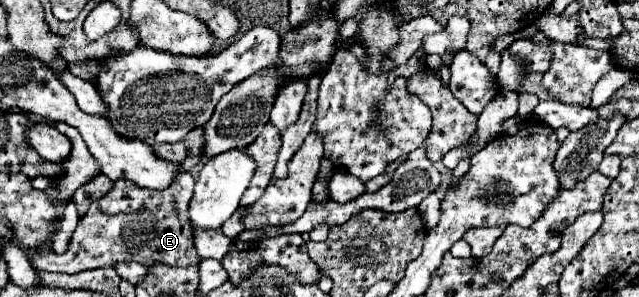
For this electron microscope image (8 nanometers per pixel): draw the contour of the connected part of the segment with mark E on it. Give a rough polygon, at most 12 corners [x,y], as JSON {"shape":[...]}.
{"shape":[[193,176],[167,190],[117,180],[65,254],[31,266],[79,274],[121,260],[199,264]]}

